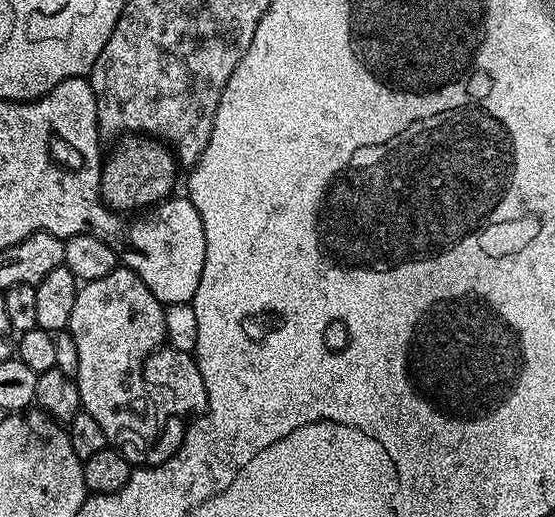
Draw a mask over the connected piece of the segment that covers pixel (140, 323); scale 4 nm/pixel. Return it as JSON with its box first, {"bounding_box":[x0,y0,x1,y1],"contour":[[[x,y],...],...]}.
{"bounding_box":[68,267,166,463],"contour":[[[119,267],[111,271],[108,275],[104,275],[104,279],[87,281],[79,288],[78,294],[76,295],[76,303],[72,306],[72,319],[70,320],[68,330],[72,339],[76,341],[77,354],[79,356],[79,369],[76,380],[78,383],[78,390],[80,391],[80,399],[82,400],[82,409],[88,415],[92,415],[92,419],[96,419],[96,423],[100,423],[100,427],[104,431],[107,442],[109,442],[113,448],[121,452],[124,459],[131,463],[145,462],[142,461],[146,457],[145,449],[154,441],[154,432],[158,429],[158,421],[156,418],[150,417],[152,402],[146,392],[142,368],[151,353],[163,348],[164,342],[166,341],[166,311],[162,302],[156,299],[156,295],[152,295],[152,291],[148,291],[146,284],[143,283],[131,269]]]}

